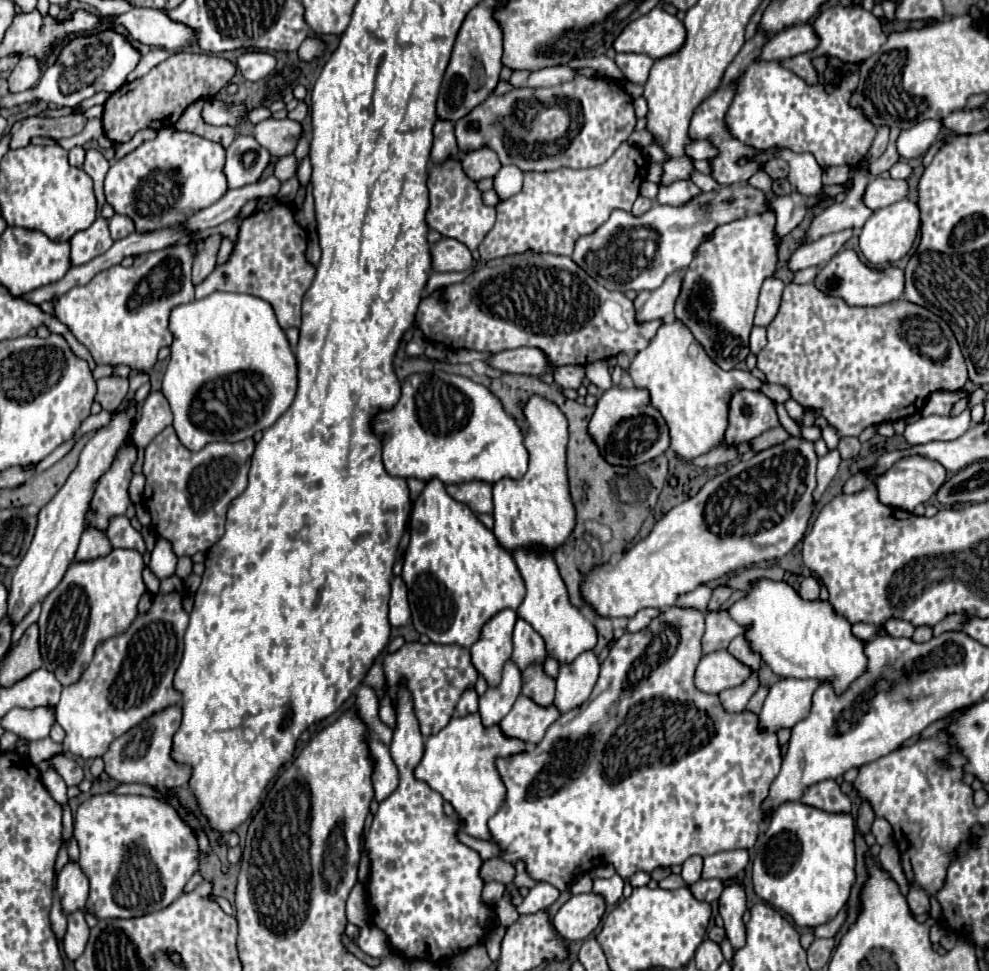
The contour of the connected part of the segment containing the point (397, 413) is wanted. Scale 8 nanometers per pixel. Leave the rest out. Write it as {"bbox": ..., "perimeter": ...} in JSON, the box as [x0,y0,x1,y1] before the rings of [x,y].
{"bbox":[374,371,528,485],"perimeter":[[[432,371],[432,411],[430,409],[430,375],[410,375],[402,383],[402,397],[390,411],[380,411],[374,419],[374,431],[384,437],[384,467],[394,477],[414,477],[424,483],[430,479],[440,479],[444,485],[450,483],[468,483],[468,481],[484,481],[498,483],[498,479],[522,479],[528,469],[528,451],[524,447],[524,435],[520,425],[512,415],[508,415],[502,407],[502,401],[466,377]]]}

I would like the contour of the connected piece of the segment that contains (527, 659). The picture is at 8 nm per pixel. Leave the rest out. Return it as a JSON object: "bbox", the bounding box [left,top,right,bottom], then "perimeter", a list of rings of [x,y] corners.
{"bbox":[512,619,546,671],"perimeter":[[[518,619],[514,627],[514,653],[512,661],[524,671],[528,665],[544,665],[546,649],[542,637],[524,621]]]}

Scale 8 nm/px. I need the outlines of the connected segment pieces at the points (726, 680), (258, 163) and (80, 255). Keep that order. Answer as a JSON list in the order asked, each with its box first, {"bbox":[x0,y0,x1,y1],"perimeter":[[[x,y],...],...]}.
[{"bbox":[696,649,750,695],"perimeter":[[[726,649],[708,653],[700,659],[696,669],[696,687],[704,693],[718,695],[724,689],[738,687],[750,677],[750,667],[734,659]]]},{"bbox":[224,135,272,189],"perimeter":[[[238,135],[226,149],[224,173],[228,177],[228,187],[238,189],[256,183],[270,163],[272,155],[252,135]]]},{"bbox":[70,217,112,265],"perimeter":[[[96,217],[96,221],[86,229],[78,231],[70,239],[70,265],[82,265],[90,259],[102,255],[112,247],[112,237],[108,231],[108,221],[104,217]]]}]

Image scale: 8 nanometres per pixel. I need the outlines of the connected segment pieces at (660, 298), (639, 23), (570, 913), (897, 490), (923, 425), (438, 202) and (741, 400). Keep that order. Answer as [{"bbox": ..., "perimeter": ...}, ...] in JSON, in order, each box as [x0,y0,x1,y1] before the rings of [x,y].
[{"bbox":[634,273,682,323],"perimeter":[[[672,273],[658,291],[638,291],[634,299],[634,309],[636,309],[636,319],[638,323],[654,321],[654,319],[664,319],[674,315],[674,303],[680,293],[682,277],[680,273]]]},{"bbox":[614,7,686,59],"perimeter":[[[654,7],[650,13],[632,21],[614,41],[614,49],[644,53],[652,59],[662,59],[676,53],[686,41],[684,23],[666,13],[662,7]]]},{"bbox":[552,893,606,941],"perimeter":[[[596,893],[572,895],[552,917],[554,931],[566,941],[586,939],[600,923],[606,903]]]},{"bbox":[876,455,946,511],"perimeter":[[[912,455],[912,457],[900,459],[898,463],[892,465],[890,471],[880,475],[876,479],[876,489],[878,489],[880,501],[884,505],[898,507],[904,511],[914,511],[914,507],[920,503],[926,503],[940,489],[940,485],[944,481],[946,481],[946,469],[940,463],[930,461],[926,457],[920,457],[920,455]]]},{"bbox":[904,409,972,445],"perimeter":[[[964,409],[960,415],[956,417],[920,417],[914,423],[906,425],[904,431],[904,439],[910,445],[920,445],[920,443],[928,443],[928,441],[952,441],[960,435],[964,435],[970,429],[972,421],[970,421],[970,409]]]},{"bbox":[426,161,496,251],"perimeter":[[[446,161],[442,165],[430,165],[428,173],[428,189],[430,189],[430,209],[426,213],[426,223],[430,229],[440,231],[444,237],[454,237],[468,245],[474,251],[486,233],[492,229],[496,221],[496,209],[486,207],[482,203],[482,193],[478,191],[476,183],[466,177],[458,161]]]},{"bbox":[724,391,778,445],"perimeter":[[[736,391],[730,401],[730,425],[726,429],[724,443],[740,445],[750,443],[760,433],[778,427],[778,413],[774,401],[762,391]]]}]

